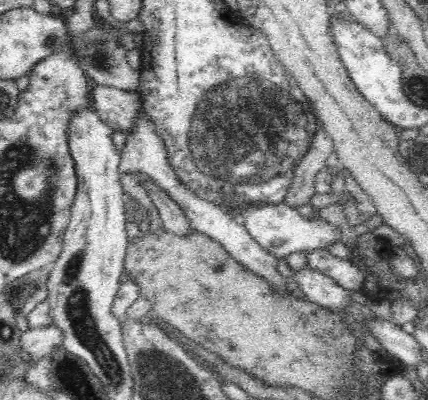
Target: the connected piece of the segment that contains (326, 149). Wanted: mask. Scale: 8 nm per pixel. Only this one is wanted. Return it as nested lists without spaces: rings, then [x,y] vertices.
[[[318,125],[310,151],[306,152],[306,157],[302,158],[295,169],[283,201],[285,205],[298,209],[310,204],[312,196],[316,193],[316,174],[325,167],[328,157],[334,151],[332,138]]]

